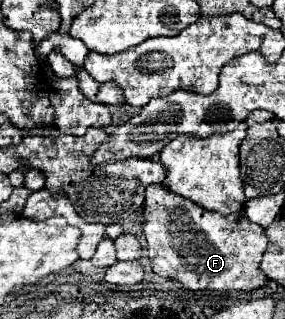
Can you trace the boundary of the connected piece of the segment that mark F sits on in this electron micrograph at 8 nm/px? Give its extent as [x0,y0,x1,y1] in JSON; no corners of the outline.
[143,184,267,290]

